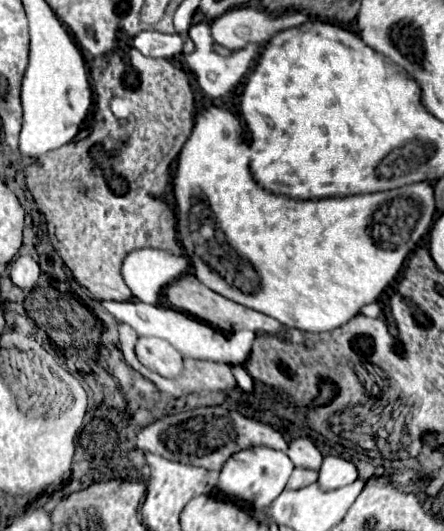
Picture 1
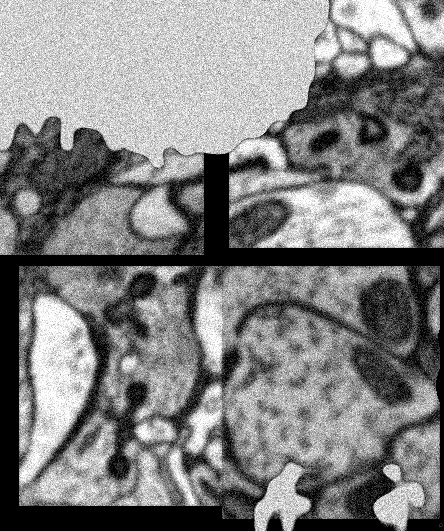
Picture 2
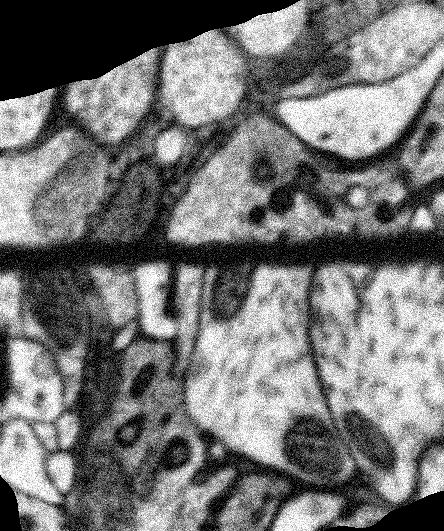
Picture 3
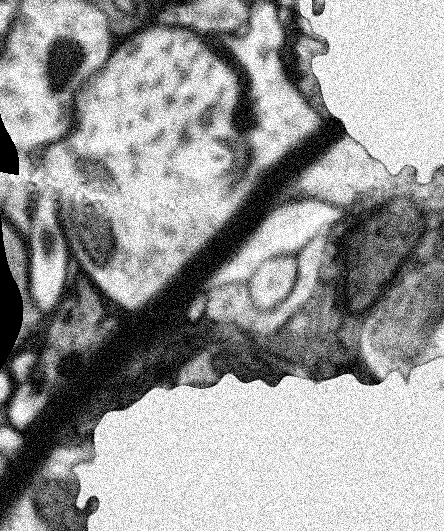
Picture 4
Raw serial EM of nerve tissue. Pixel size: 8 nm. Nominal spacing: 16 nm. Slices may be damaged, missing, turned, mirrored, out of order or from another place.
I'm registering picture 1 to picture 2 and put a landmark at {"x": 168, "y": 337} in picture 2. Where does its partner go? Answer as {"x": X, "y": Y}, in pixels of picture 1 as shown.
{"x": 153, "y": 140}

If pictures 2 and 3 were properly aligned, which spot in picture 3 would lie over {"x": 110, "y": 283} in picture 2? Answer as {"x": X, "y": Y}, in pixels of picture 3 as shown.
{"x": 275, "y": 169}

